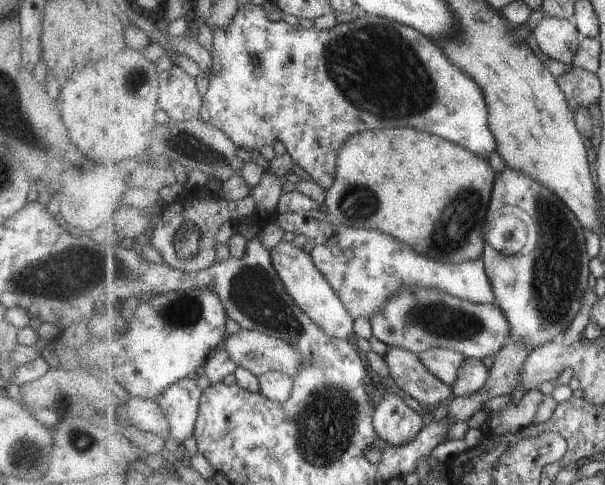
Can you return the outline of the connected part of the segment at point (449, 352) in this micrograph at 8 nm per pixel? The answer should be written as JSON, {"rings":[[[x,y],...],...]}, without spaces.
{"rings":[[[432,347],[421,352],[420,360],[426,365],[426,368],[440,377],[445,383],[452,386],[459,375],[460,367],[467,359],[465,354],[456,352],[452,349]]]}

